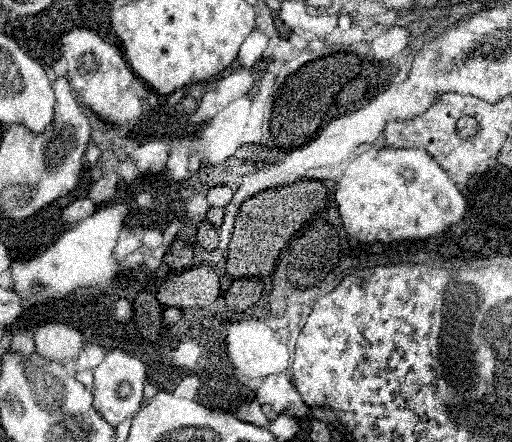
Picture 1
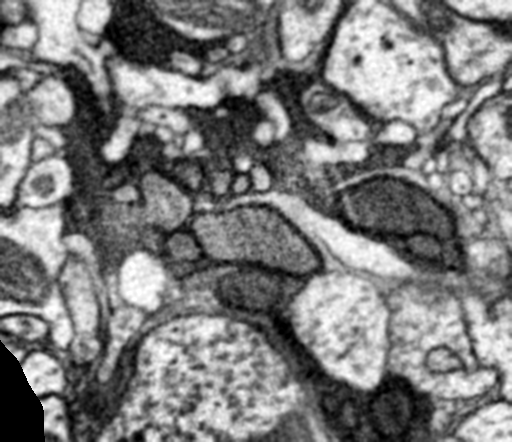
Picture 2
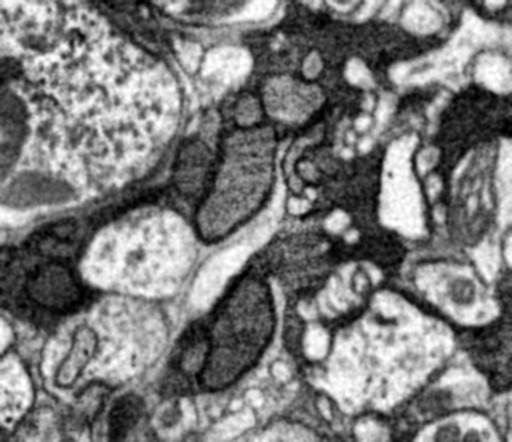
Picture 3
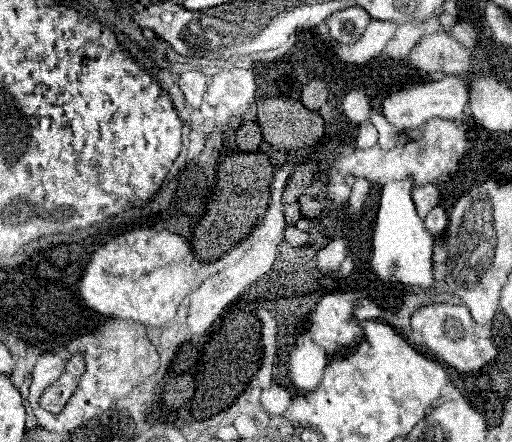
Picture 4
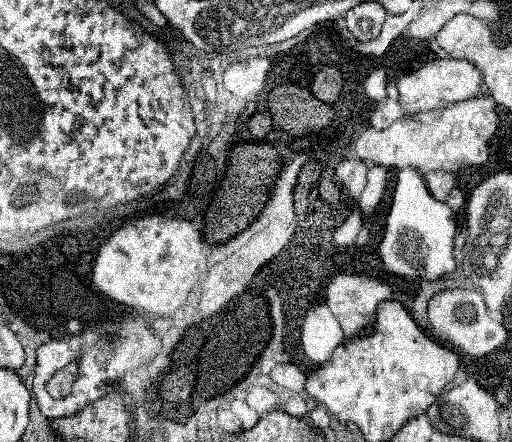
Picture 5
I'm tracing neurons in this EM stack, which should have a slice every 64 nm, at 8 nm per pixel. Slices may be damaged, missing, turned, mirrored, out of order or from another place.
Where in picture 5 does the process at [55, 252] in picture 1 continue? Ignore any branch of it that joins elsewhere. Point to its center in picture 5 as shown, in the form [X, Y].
[418, 243]

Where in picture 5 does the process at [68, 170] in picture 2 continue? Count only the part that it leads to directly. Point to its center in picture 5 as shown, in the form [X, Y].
[366, 22]

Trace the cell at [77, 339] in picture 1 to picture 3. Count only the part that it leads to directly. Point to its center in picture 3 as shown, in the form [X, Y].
[425, 16]

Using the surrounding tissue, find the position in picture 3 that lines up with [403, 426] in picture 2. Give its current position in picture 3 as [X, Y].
[27, 294]

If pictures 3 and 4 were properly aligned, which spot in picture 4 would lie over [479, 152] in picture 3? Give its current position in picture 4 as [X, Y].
[478, 191]

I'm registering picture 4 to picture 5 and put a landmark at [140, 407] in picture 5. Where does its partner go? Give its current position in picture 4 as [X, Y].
[136, 419]

